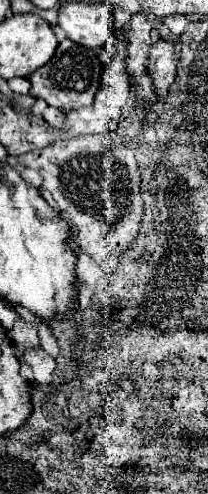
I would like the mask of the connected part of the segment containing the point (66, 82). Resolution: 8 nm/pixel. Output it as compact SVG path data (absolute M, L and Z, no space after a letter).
M63 40L59 42L53 58L29 76L31 94L35 98L43 98L49 106L61 110L79 110L93 104L93 98L101 86L101 74L103 74L103 62L91 48L77 46L71 40Z

